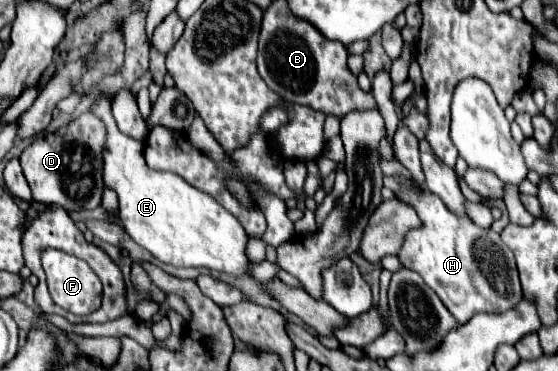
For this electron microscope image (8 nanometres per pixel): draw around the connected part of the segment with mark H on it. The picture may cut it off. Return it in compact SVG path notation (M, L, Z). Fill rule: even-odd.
M400 190L394 196L402 204L414 208L422 222L422 226L406 232L398 260L424 278L460 324L466 324L478 312L504 312L520 302L520 280L510 280L516 274L514 254L500 240L500 234L482 230L468 218L456 216L432 192Z

